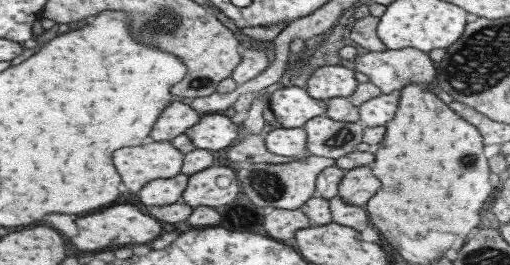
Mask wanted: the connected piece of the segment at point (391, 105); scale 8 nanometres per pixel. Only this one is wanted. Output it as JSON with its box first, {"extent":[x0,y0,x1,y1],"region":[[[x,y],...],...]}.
{"extent":[358,91,400,127],"region":[[[400,91],[380,94],[358,106],[359,123],[366,127],[384,125],[396,112]]]}

